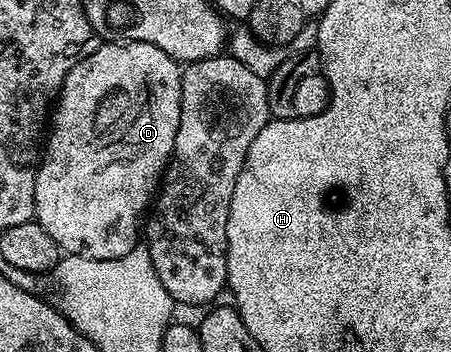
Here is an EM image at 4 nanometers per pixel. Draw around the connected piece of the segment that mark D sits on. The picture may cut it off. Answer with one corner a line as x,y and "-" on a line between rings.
103,42
64,77
48,119
44,154
38,165
34,219
65,254
120,258
139,246
140,220
147,214
174,154
181,104
182,71
179,64
168,57
164,49
156,49
156,45

